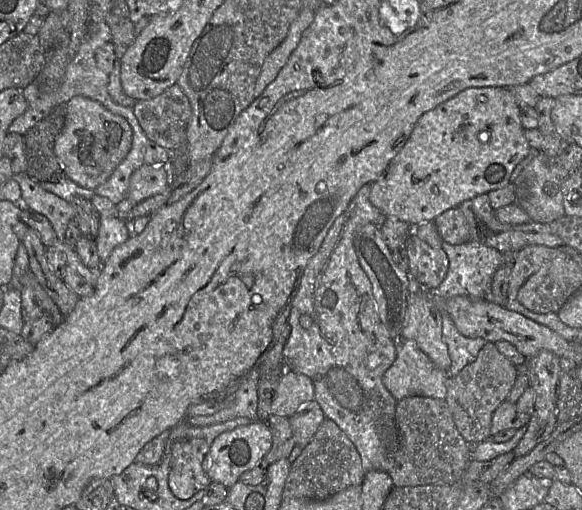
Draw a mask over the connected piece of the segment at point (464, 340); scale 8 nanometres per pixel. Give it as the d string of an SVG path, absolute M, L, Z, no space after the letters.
M447 312L442 313L443 339L448 345L451 358L449 376L456 376L469 363L476 360L479 351L487 343L484 338L462 335Z

